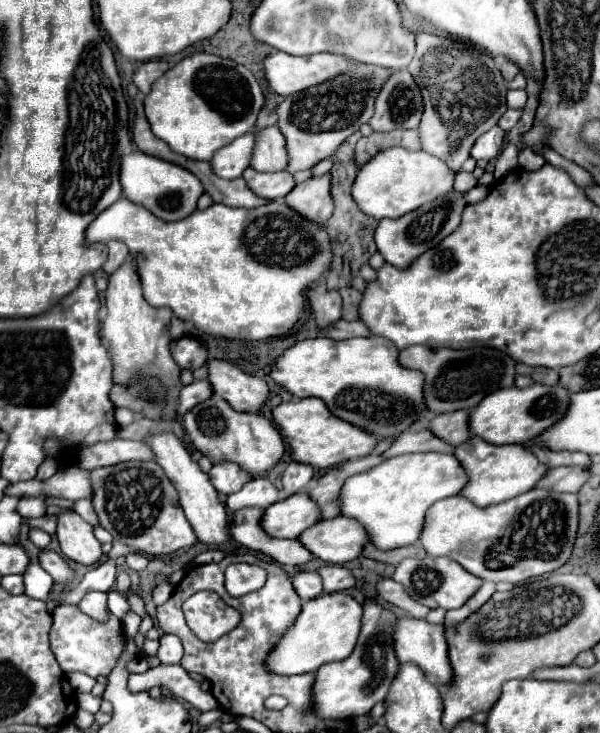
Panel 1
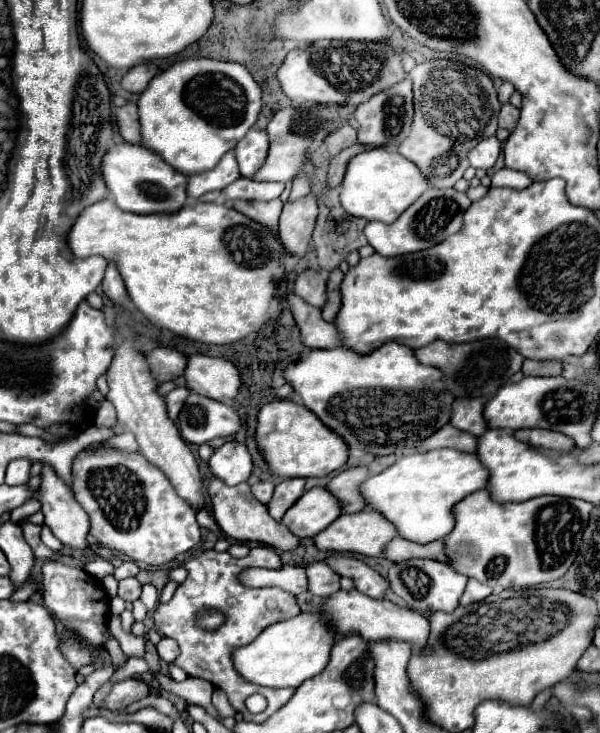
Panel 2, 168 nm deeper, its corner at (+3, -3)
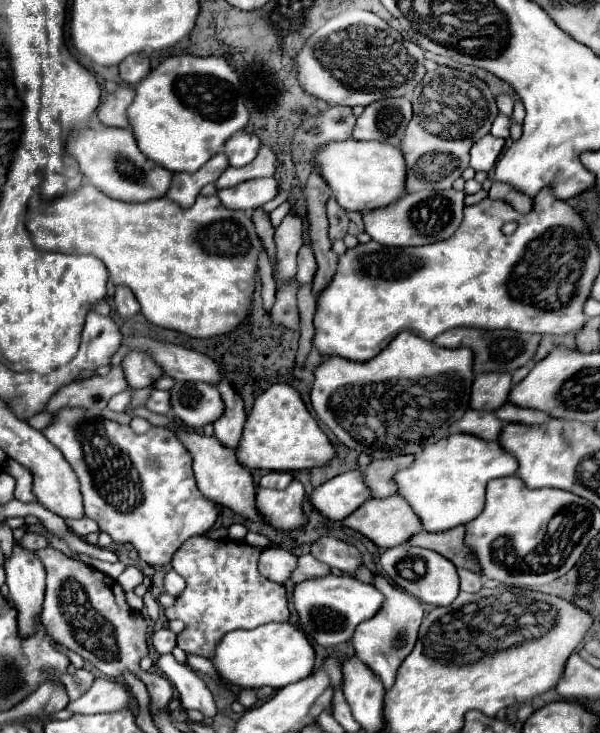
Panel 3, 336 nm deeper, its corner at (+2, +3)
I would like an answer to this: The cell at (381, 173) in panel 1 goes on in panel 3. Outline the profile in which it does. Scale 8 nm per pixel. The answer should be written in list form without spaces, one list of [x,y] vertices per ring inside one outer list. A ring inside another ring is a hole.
[[[347,139],[341,143],[329,143],[317,155],[315,167],[323,173],[323,179],[331,187],[337,203],[347,211],[365,213],[379,207],[389,207],[407,193],[407,169],[403,153],[399,147],[383,141]]]

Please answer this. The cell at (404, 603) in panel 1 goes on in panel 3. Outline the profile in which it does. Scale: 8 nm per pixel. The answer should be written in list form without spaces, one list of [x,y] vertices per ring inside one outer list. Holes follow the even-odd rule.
[[[321,537],[319,541],[315,541],[311,545],[311,555],[327,563],[329,567],[335,567],[349,575],[355,575],[357,567],[363,565],[363,557],[357,551],[357,547],[343,543],[335,537]]]

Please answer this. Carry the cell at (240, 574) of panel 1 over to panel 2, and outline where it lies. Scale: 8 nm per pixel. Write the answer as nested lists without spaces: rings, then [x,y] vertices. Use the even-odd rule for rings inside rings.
[[[284,565],[280,569],[246,569],[240,581],[248,587],[280,587],[292,595],[308,591],[306,571],[300,565]]]

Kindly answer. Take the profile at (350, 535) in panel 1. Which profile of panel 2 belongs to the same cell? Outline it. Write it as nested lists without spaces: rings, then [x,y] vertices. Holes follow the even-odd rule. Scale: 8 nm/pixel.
[[[364,509],[354,515],[340,515],[314,537],[314,543],[322,551],[352,551],[376,557],[394,537],[394,525],[384,515]]]

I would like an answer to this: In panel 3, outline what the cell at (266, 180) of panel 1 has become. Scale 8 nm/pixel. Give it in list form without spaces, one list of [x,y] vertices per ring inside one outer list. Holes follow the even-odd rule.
[[[265,177],[265,179],[243,181],[235,187],[221,189],[217,195],[229,209],[247,211],[247,209],[255,209],[255,207],[265,205],[267,201],[271,201],[277,195],[277,191],[279,191],[277,181],[273,177]]]

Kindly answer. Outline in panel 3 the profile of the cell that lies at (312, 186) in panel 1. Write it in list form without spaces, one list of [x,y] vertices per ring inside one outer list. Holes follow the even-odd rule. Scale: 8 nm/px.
[[[287,213],[275,231],[277,273],[293,277],[297,271],[297,253],[303,245],[303,219],[297,213]]]

